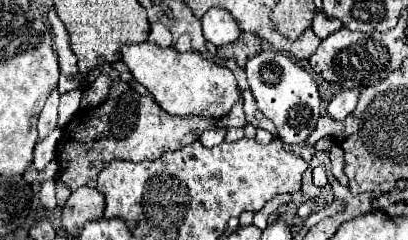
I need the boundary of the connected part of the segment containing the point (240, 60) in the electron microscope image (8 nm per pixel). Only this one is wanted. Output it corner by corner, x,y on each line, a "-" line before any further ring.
241,33
241,37
229,45
219,47
219,55
225,59
235,59
239,67
245,67
247,59
261,51
261,39
253,33

